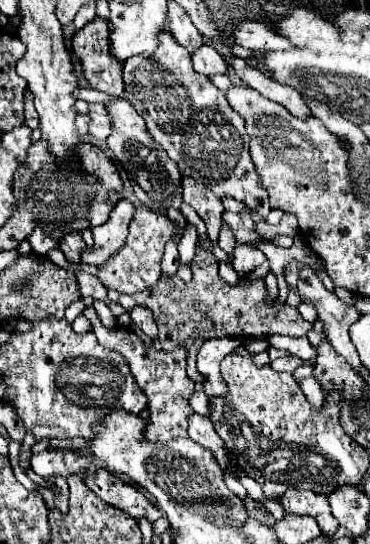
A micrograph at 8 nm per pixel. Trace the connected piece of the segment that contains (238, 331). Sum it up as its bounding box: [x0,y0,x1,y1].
[119,245,313,383]

